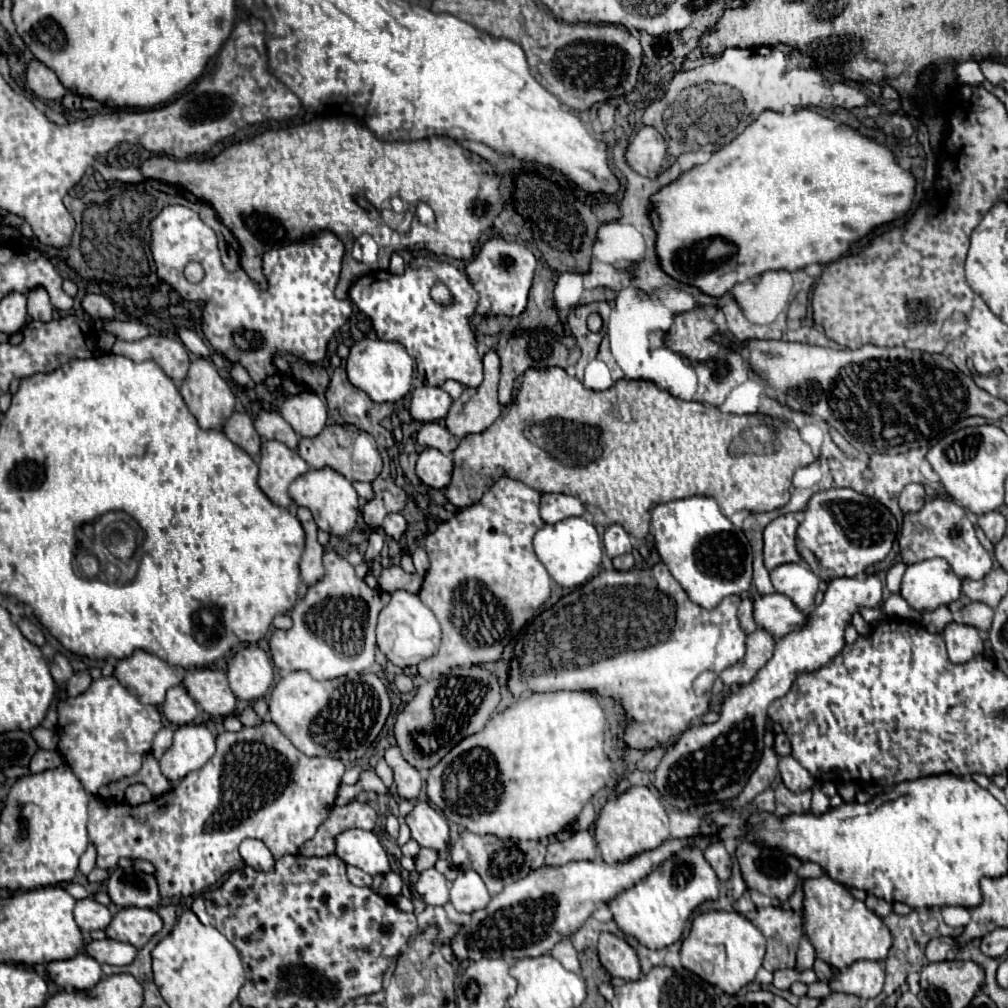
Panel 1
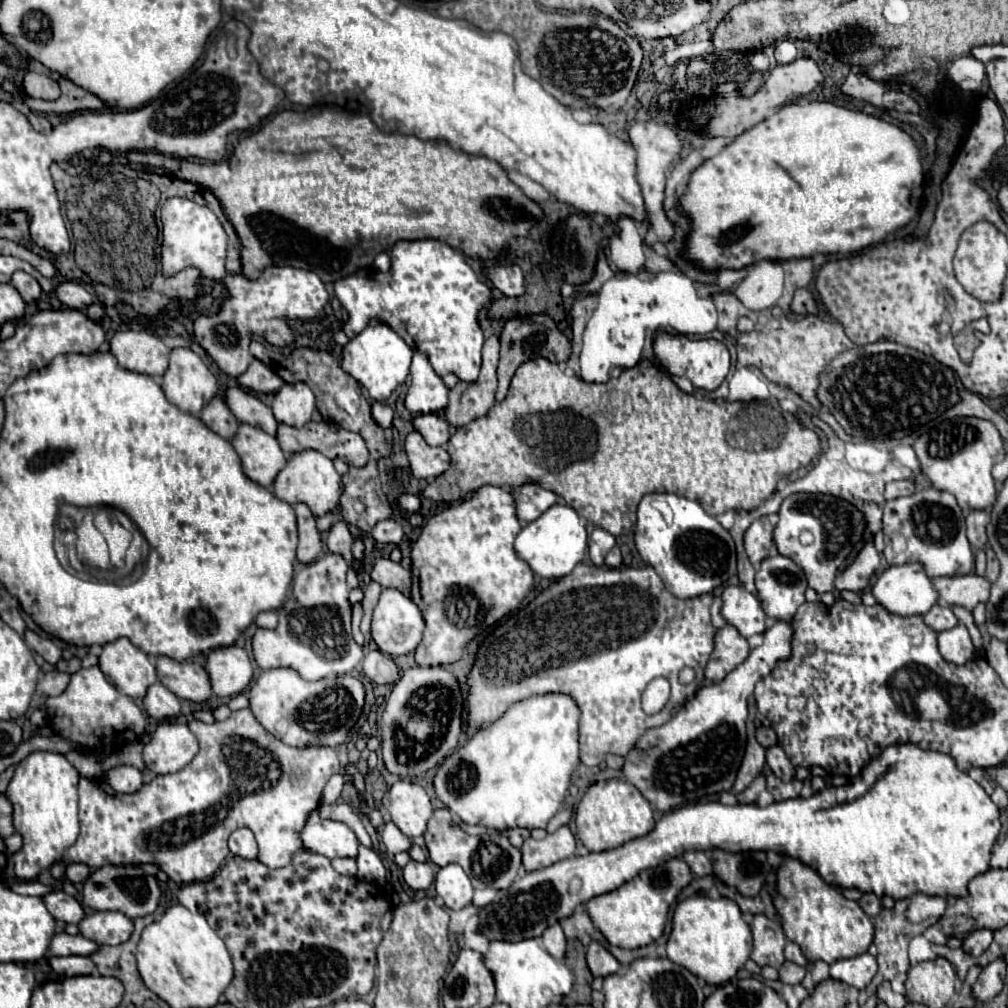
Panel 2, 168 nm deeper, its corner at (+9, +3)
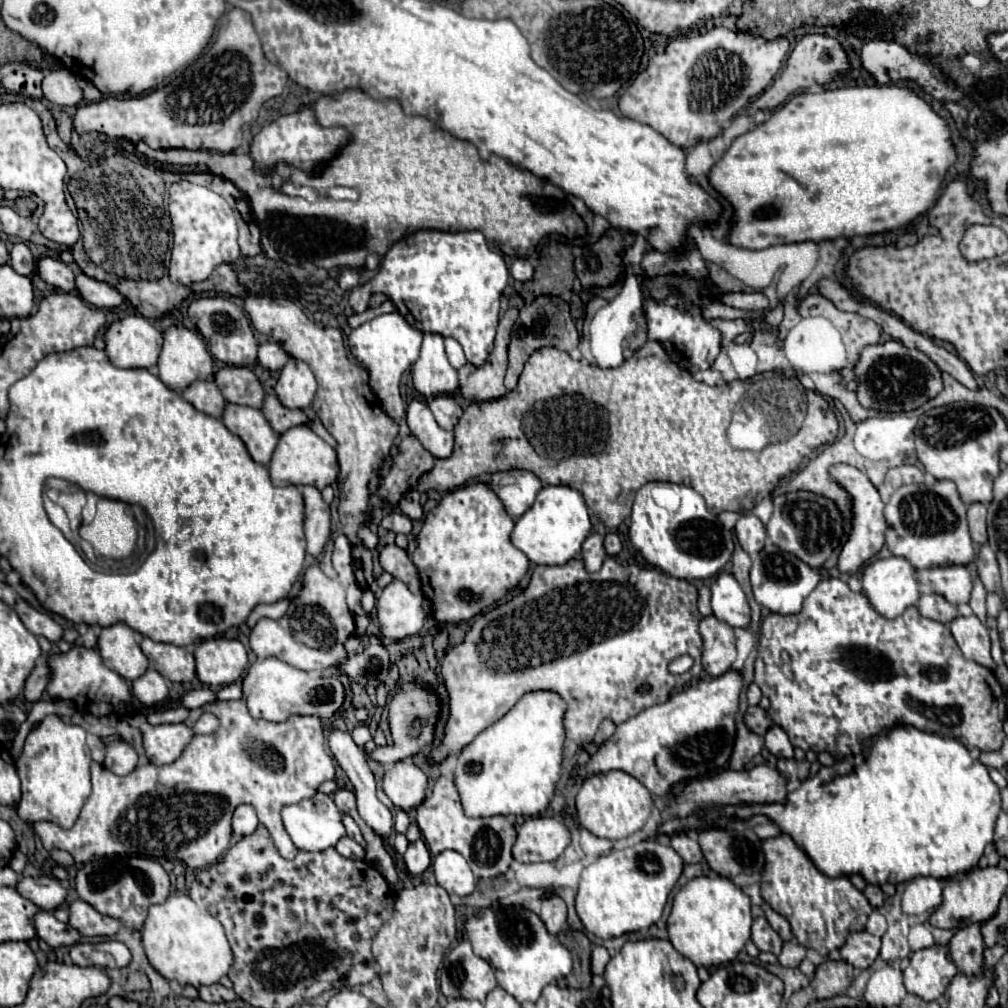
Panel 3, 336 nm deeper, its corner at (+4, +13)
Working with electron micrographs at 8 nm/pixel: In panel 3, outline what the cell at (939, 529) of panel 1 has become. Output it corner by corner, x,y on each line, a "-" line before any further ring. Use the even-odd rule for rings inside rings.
934,481
922,485
898,487
886,503
888,523
886,545
892,555
906,557
916,569
936,565
968,565
976,559
974,543
966,523
966,505
962,503
954,481

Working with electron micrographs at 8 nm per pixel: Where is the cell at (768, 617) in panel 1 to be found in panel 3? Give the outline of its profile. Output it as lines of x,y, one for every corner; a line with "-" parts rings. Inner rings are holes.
720,573
712,585
712,611
732,627
750,625
750,605
740,583
730,573

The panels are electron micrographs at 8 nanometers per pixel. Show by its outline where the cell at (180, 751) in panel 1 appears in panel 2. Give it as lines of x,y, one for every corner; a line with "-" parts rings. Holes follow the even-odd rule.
161,723
143,749
143,761
155,775
177,773
199,751
195,735
183,723

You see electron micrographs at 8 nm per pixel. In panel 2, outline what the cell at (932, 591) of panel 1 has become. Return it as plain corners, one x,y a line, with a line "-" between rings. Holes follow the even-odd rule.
917,563
885,569
877,577
871,593
881,607
901,617
925,615
937,601
937,591
933,591
931,579

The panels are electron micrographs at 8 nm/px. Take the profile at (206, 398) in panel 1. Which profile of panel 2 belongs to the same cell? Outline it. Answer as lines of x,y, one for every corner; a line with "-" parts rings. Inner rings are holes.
175,347
169,353
169,367
163,375
161,389
167,401
171,401
175,407
179,407
185,413
199,415
201,407
205,407
205,403
209,403
209,399
215,397
219,385
217,385
217,377
209,371
209,367
201,361
201,357
195,351
187,347

